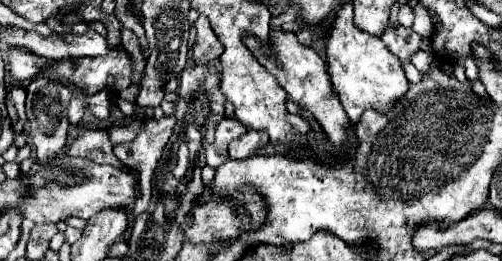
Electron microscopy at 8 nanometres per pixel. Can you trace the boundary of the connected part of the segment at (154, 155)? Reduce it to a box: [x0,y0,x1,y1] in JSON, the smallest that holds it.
[113,116,175,221]

